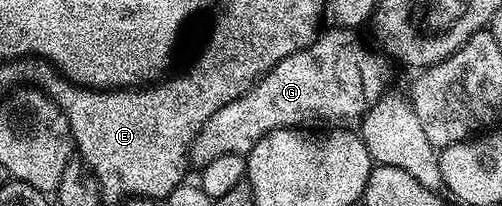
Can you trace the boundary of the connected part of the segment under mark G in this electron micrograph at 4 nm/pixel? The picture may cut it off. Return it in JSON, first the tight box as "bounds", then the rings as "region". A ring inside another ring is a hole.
{"bounds":[188,26,391,169],"region":[[[332,26],[331,31],[324,30],[320,35],[317,36],[313,45],[307,46],[303,50],[298,50],[297,53],[290,54],[289,57],[285,57],[284,61],[279,61],[276,66],[265,74],[250,88],[242,97],[234,99],[229,104],[222,106],[217,113],[213,113],[213,116],[209,117],[208,121],[205,121],[205,125],[201,127],[200,133],[197,133],[197,137],[194,138],[193,145],[190,147],[190,153],[188,155],[188,160],[190,164],[197,169],[202,169],[204,167],[210,166],[217,157],[221,155],[246,155],[251,151],[253,145],[269,134],[269,132],[276,131],[279,128],[289,127],[296,128],[302,126],[305,121],[313,121],[315,119],[355,119],[358,120],[360,117],[367,114],[369,108],[373,105],[377,105],[377,101],[385,94],[388,94],[389,87],[387,87],[387,82],[390,81],[391,75],[387,72],[388,60],[384,58],[378,50],[370,51],[365,44],[359,40],[360,32],[355,29],[348,29],[346,27],[336,27]]]}

